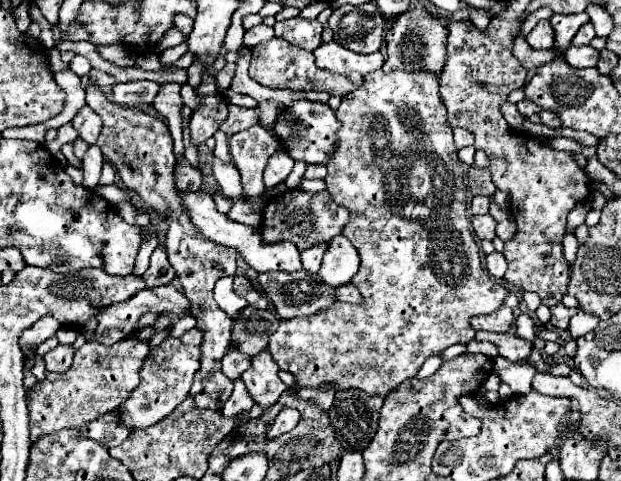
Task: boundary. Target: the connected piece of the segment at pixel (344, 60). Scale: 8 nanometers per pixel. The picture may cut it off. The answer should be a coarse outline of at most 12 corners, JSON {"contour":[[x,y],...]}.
{"contour":[[321,44],[313,54],[319,68],[339,74],[369,74],[383,66],[381,52],[367,56]]}

